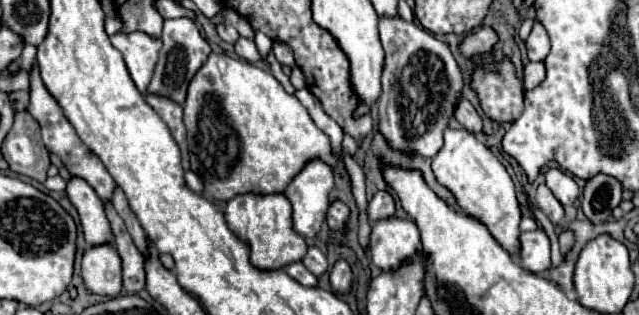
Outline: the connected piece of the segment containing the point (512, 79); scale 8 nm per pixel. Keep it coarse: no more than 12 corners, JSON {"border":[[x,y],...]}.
{"border":[[508,57],[474,67],[470,87],[496,123],[524,111]]}

